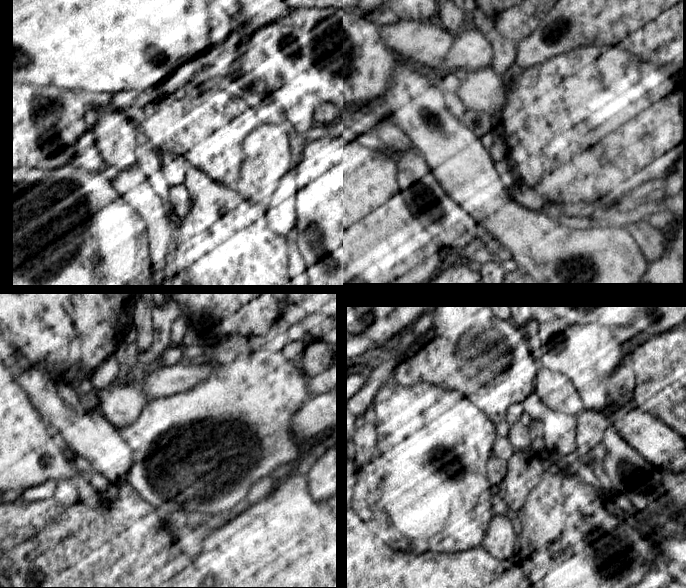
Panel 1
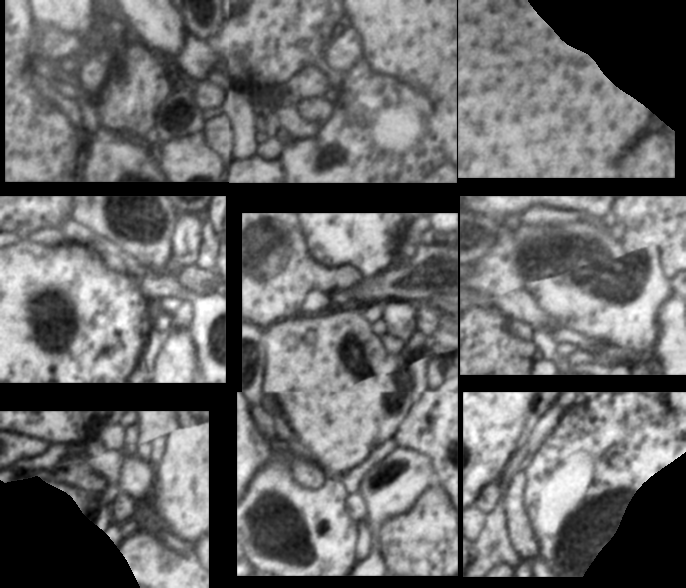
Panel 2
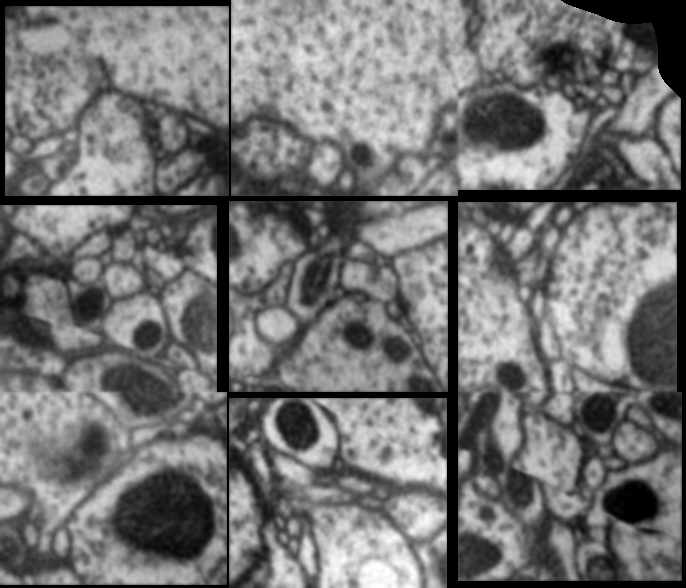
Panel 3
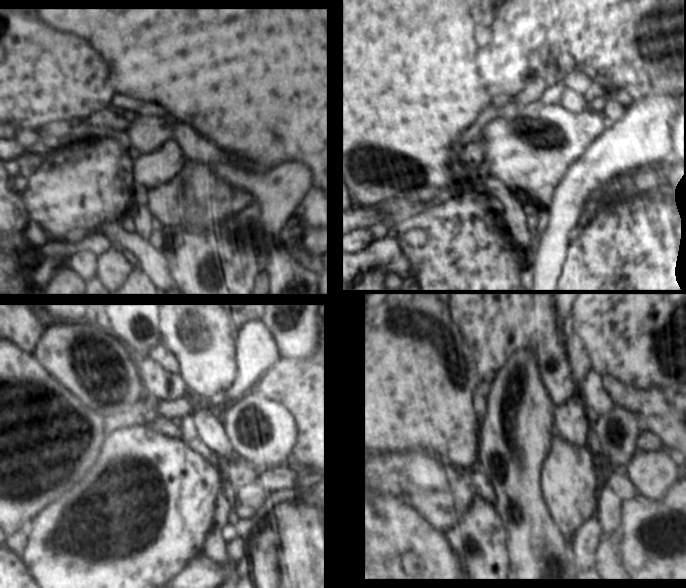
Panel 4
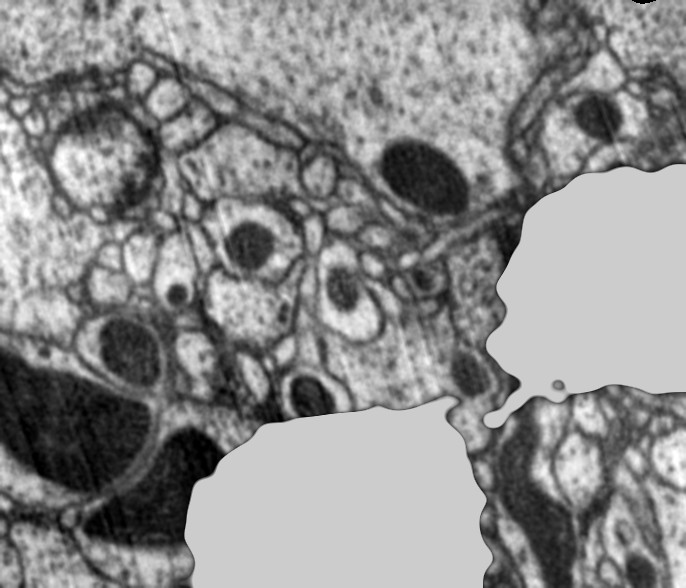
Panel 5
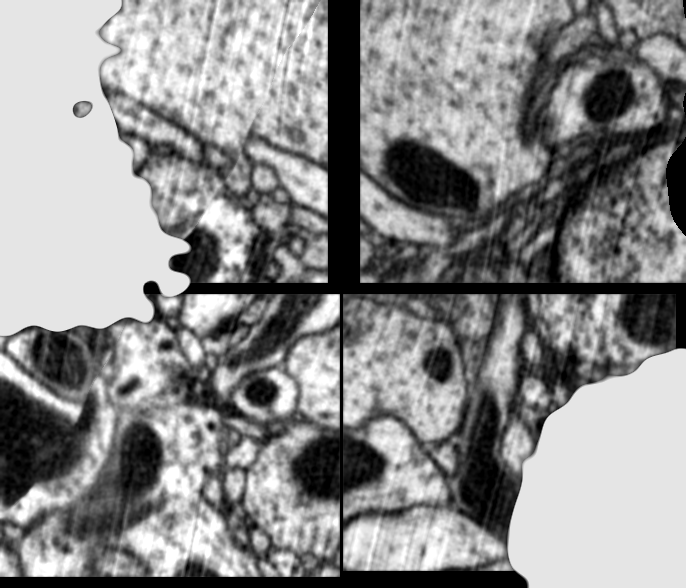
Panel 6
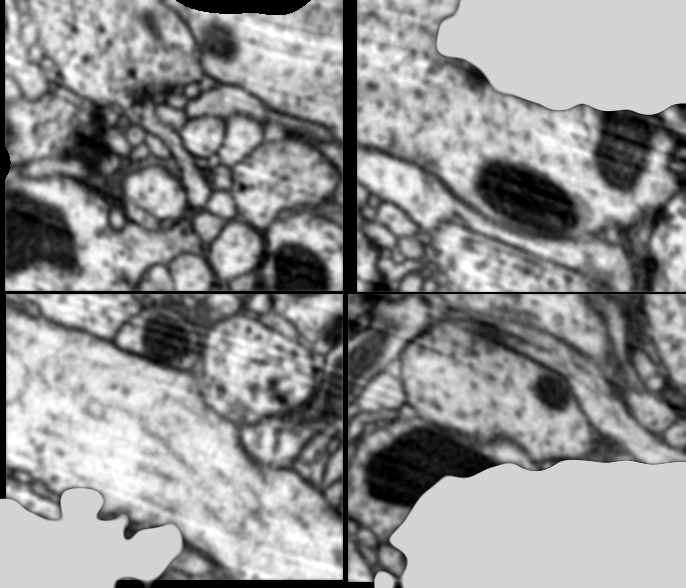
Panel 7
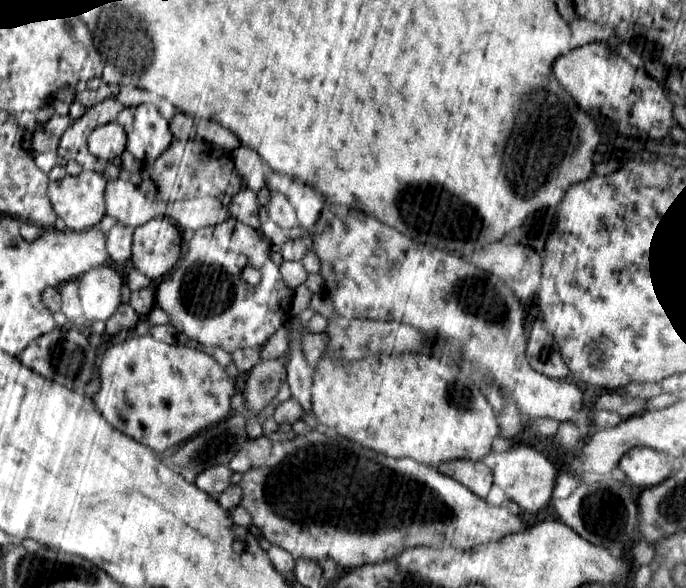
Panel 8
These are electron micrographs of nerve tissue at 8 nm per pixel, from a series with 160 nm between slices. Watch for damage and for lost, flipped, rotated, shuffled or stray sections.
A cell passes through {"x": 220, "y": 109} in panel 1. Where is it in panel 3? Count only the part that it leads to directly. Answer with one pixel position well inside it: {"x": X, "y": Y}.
{"x": 549, "y": 465}

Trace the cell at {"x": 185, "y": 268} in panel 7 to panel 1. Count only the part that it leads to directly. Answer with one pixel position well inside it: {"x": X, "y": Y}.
{"x": 557, "y": 392}

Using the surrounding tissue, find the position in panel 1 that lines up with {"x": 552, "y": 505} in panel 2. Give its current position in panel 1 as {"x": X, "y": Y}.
{"x": 113, "y": 225}

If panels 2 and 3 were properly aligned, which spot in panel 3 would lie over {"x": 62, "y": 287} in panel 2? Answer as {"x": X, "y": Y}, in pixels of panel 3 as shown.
{"x": 152, "y": 492}

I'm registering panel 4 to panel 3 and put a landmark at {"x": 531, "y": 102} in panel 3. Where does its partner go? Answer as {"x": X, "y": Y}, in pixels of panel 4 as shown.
{"x": 528, "y": 116}

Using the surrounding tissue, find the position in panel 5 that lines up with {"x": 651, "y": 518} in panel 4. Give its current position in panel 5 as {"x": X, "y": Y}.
{"x": 666, "y": 497}

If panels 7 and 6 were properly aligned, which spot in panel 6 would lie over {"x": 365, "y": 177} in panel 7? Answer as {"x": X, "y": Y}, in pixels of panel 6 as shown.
{"x": 262, "y": 165}

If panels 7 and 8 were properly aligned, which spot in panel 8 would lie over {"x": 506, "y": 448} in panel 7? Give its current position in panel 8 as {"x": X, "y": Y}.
{"x": 410, "y": 456}

